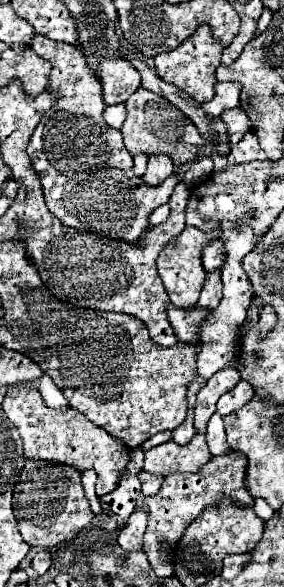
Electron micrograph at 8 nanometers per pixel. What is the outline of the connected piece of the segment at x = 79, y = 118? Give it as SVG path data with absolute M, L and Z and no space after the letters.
M35 35L31 47L51 63L47 89L55 91L59 101L41 117L31 135L27 155L41 177L45 203L49 211L67 227L101 233L111 239L139 239L147 231L147 215L169 201L179 175L169 175L161 185L149 187L133 173L133 157L123 147L123 137L103 121L103 97L95 71L83 61L75 45L51 41Z

